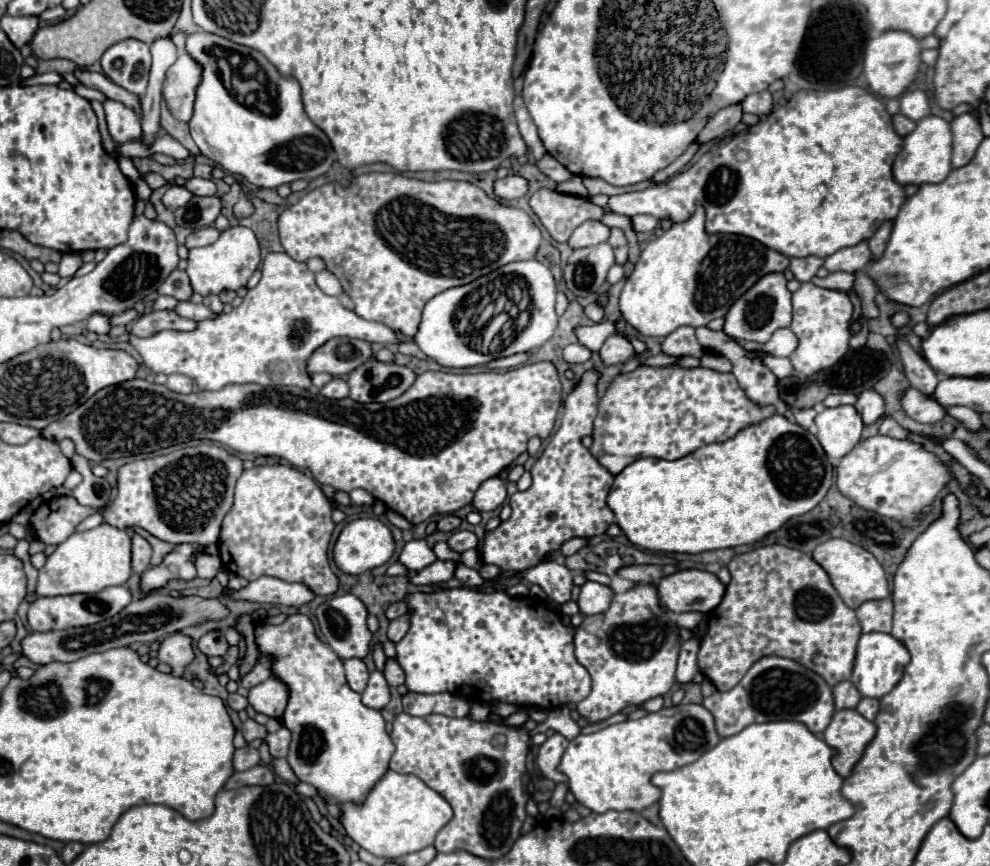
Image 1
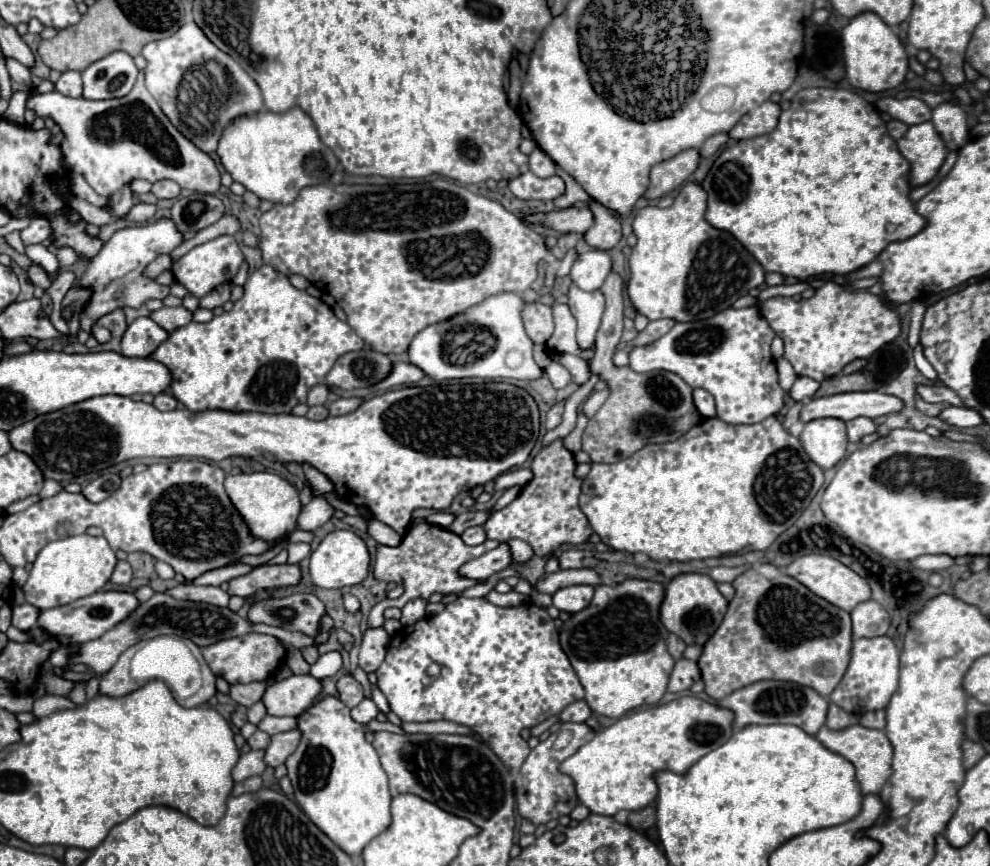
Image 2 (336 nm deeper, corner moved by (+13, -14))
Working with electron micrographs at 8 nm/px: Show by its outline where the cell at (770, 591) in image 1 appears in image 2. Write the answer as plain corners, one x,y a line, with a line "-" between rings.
755,564
733,580
735,598
729,602
729,610
715,630
715,634
703,646
699,668
705,682
705,692
713,700
729,696
733,690
749,686
759,680
787,680
817,690
821,696
829,696
841,682
849,656
851,656
851,618
849,612
829,604
799,584
795,578
779,572
773,564

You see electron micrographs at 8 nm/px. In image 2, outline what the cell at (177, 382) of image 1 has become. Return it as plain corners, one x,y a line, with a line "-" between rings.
163,392
163,394
157,394
157,396
155,396
155,400
153,400
153,406
155,406
157,410
175,410
175,406
177,406
177,400
175,400
171,394

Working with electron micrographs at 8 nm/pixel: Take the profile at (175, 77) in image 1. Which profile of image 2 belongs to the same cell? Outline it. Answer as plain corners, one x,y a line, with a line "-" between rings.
195,22
183,24
173,36
143,46
147,60
145,84
171,124
205,154
217,150
221,134
233,118
263,110
261,90
255,80
221,52

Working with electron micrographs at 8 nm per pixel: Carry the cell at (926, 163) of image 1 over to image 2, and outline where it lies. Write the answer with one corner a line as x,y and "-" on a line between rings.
933,122
909,126
907,134
897,140
899,152
911,164
911,184
927,184
941,168
947,148
943,138
937,134

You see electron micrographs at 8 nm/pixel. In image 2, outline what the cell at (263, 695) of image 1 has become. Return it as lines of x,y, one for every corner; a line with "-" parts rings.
311,674
289,676
269,686
263,694
267,714
271,716
299,716
319,696
323,684

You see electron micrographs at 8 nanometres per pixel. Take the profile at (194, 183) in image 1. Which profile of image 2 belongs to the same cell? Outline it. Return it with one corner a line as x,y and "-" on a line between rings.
161,180
161,182
155,182
151,192
157,196
157,198
177,198
181,188
173,182
173,180

